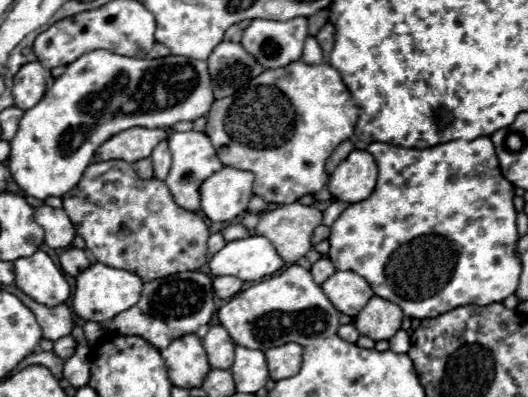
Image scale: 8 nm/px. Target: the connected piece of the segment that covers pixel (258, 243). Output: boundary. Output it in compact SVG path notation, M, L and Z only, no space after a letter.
M254 235L226 243L210 261L212 275L234 275L242 281L262 281L284 267L268 239Z

